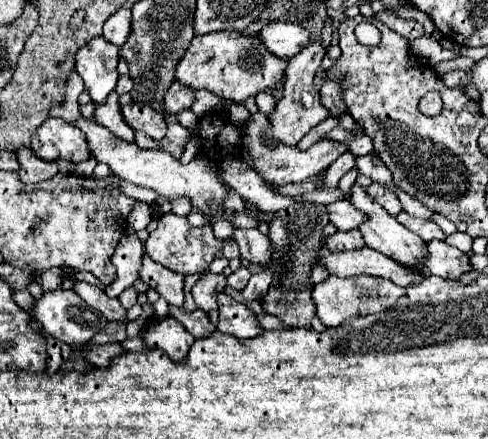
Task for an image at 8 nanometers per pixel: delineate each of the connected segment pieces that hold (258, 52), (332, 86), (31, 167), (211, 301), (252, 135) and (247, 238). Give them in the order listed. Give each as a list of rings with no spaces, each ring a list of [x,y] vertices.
[[[242,31],[206,33],[202,37],[196,35],[190,43],[190,49],[178,63],[176,81],[192,87],[194,91],[208,89],[216,95],[226,97],[228,101],[246,101],[248,97],[254,97],[258,91],[276,89],[284,77],[288,59],[272,55],[258,39],[258,35]]]
[[[336,79],[336,81],[326,81],[326,83],[322,85],[322,89],[320,89],[324,107],[326,107],[332,115],[336,115],[336,117],[340,117],[340,115],[344,115],[344,113],[348,111],[346,103],[344,103],[344,89],[340,89],[340,85],[342,85],[342,83],[338,83],[338,79]]]
[[[20,149],[18,153],[18,161],[22,165],[20,169],[20,179],[24,183],[40,183],[40,181],[46,181],[46,179],[52,179],[56,173],[58,173],[58,165],[52,161],[40,161],[32,149]]]
[[[204,271],[200,275],[200,279],[196,281],[196,285],[192,287],[192,297],[196,301],[196,305],[202,309],[202,311],[210,311],[210,309],[218,309],[218,303],[216,303],[216,295],[222,293],[226,287],[226,275],[214,275],[210,271]]]
[[[254,113],[250,115],[250,119],[246,121],[246,131],[244,131],[244,147],[242,147],[242,159],[246,159],[246,163],[256,169],[260,173],[260,177],[272,185],[272,187],[278,187],[278,185],[288,185],[288,183],[296,183],[296,181],[302,181],[306,177],[312,177],[312,175],[318,175],[322,173],[324,169],[330,167],[330,161],[338,159],[342,153],[348,151],[348,145],[342,143],[342,141],[330,141],[330,139],[320,139],[318,143],[314,143],[310,149],[306,151],[300,151],[296,145],[276,145],[270,141],[264,141],[264,135],[266,135],[266,129],[270,127],[270,121],[266,119],[264,113]]]
[[[222,219],[210,221],[210,225],[212,225],[216,237],[218,237],[218,227],[220,229],[226,227],[226,239],[232,235],[238,241],[242,259],[246,259],[250,263],[258,263],[258,265],[266,265],[266,263],[272,261],[272,243],[258,229],[248,229],[248,231],[246,229],[240,229],[240,231],[236,231],[236,229],[232,229],[232,223],[230,221],[222,221]]]

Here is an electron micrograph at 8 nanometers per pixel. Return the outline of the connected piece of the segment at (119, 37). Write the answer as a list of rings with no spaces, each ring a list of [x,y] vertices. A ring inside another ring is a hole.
[[[128,7],[118,9],[104,23],[104,37],[106,37],[106,41],[122,47],[128,41],[128,37],[130,37],[130,23],[132,23],[130,9]]]

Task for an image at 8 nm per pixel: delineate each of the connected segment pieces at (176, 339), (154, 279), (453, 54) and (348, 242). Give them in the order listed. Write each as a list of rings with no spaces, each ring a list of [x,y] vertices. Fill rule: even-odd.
[[[166,317],[148,325],[146,329],[142,329],[140,337],[150,349],[162,349],[176,363],[186,359],[188,349],[194,343],[194,337],[190,337],[184,325],[178,323],[174,317]]]
[[[144,255],[140,279],[144,283],[148,283],[154,291],[158,291],[158,295],[164,297],[170,305],[182,307],[182,303],[184,303],[184,277],[178,277],[178,273],[174,273],[170,269],[162,269],[162,265],[150,261],[150,257]]]
[[[424,35],[424,37],[420,37],[420,39],[414,39],[414,41],[410,43],[410,47],[412,47],[412,51],[414,51],[416,57],[424,59],[424,61],[430,63],[430,65],[440,63],[440,61],[450,61],[450,59],[460,57],[460,51],[444,49],[444,47],[440,47],[438,41],[434,41],[434,39],[428,37],[428,35]]]
[[[336,231],[332,237],[326,239],[326,247],[334,249],[334,251],[354,251],[354,249],[366,247],[366,243],[362,241],[360,231],[350,231],[350,233]]]

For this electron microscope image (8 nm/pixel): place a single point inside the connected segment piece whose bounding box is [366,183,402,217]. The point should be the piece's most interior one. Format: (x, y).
(383, 197)

